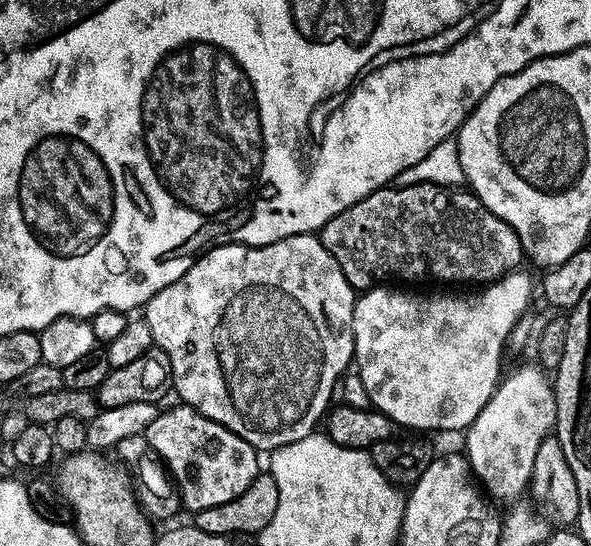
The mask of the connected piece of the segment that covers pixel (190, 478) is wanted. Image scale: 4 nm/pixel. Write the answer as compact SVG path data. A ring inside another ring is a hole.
M179 407L161 411L160 417L149 426L146 441L170 473L183 507L195 514L242 498L262 475L261 453L248 440L238 438L232 428L224 428L193 408Z

